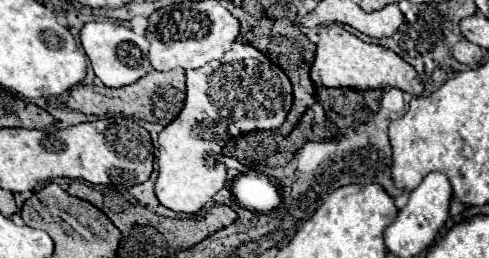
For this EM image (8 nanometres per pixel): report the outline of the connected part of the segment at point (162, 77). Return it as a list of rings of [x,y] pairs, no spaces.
[[[179,67],[171,71],[151,71],[139,81],[119,89],[109,89],[105,85],[77,85],[69,91],[67,107],[95,117],[103,117],[107,113],[111,115],[121,113],[127,117],[169,125],[179,115],[183,101],[185,101],[185,71]]]

